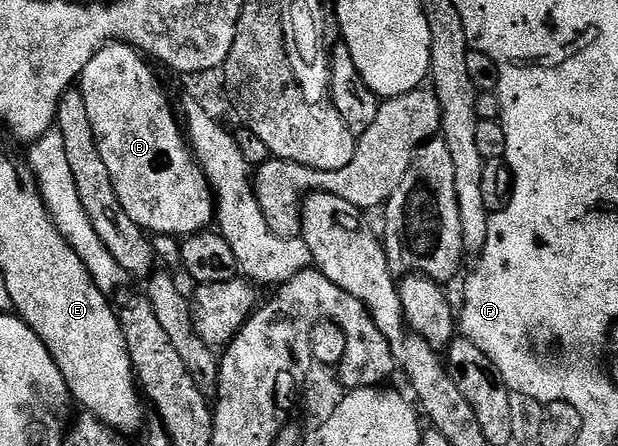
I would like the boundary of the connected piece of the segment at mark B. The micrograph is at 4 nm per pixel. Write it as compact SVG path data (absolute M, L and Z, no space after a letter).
M107 43L82 70L80 90L84 106L88 109L88 117L92 117L92 133L96 137L100 157L108 168L108 177L112 177L112 189L116 189L116 197L120 197L120 205L124 205L124 213L128 213L128 217L132 217L132 221L147 233L175 237L196 235L215 222L214 192L202 174L183 128L182 131L178 128L170 99L158 84L153 69L134 48L124 43Z

